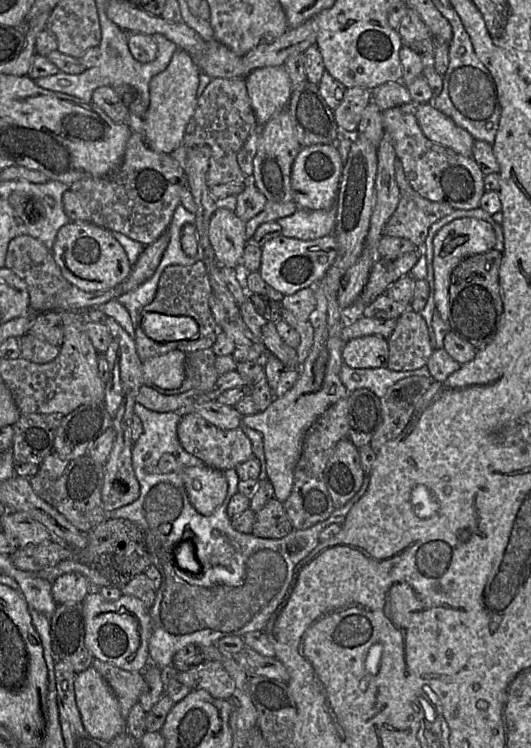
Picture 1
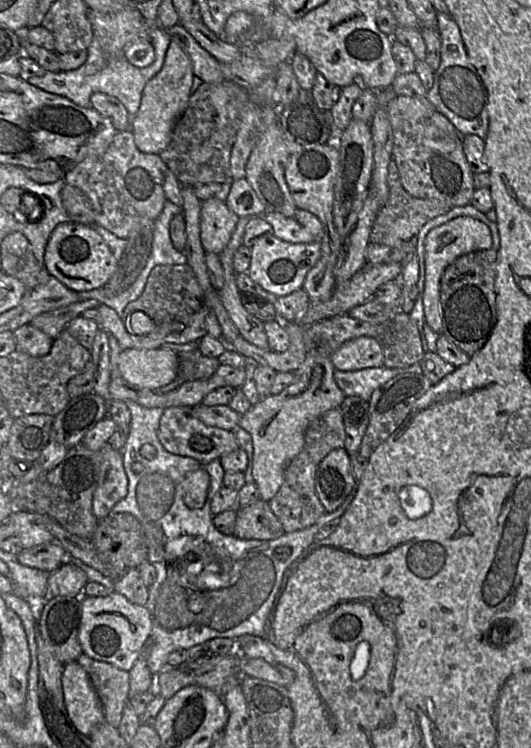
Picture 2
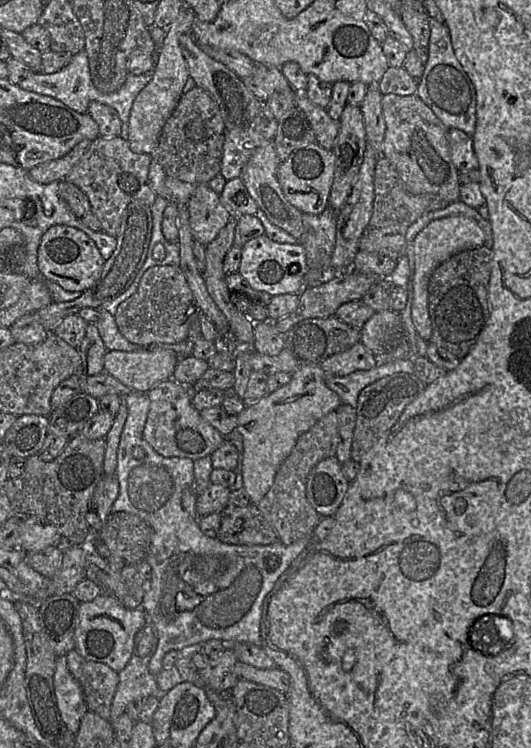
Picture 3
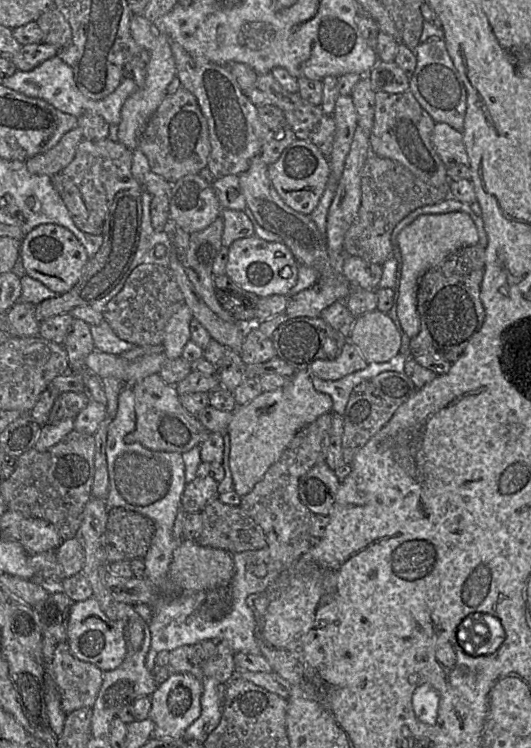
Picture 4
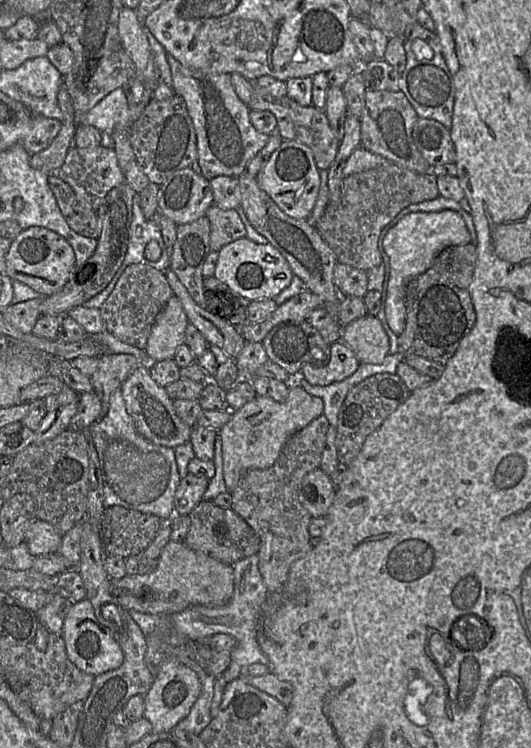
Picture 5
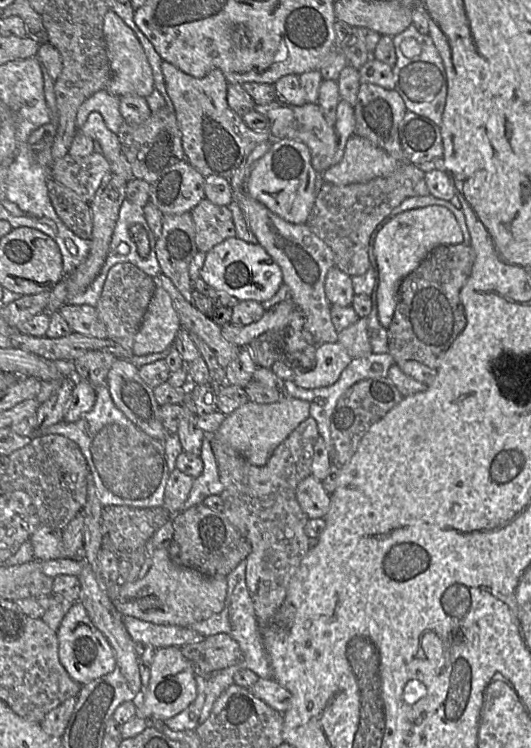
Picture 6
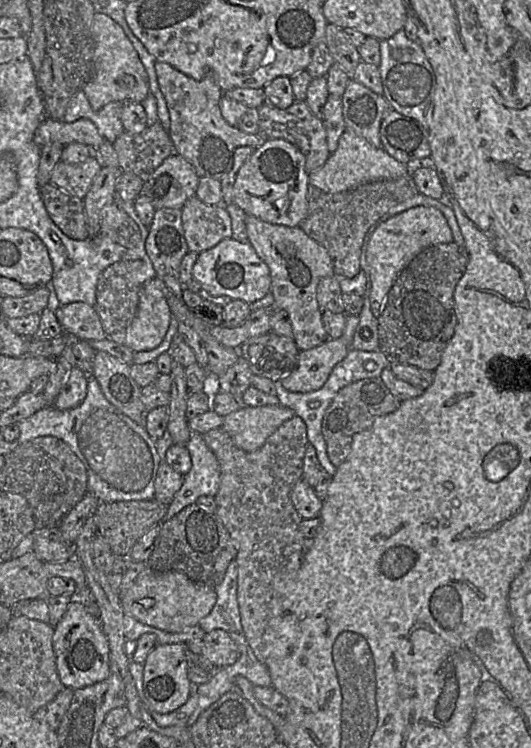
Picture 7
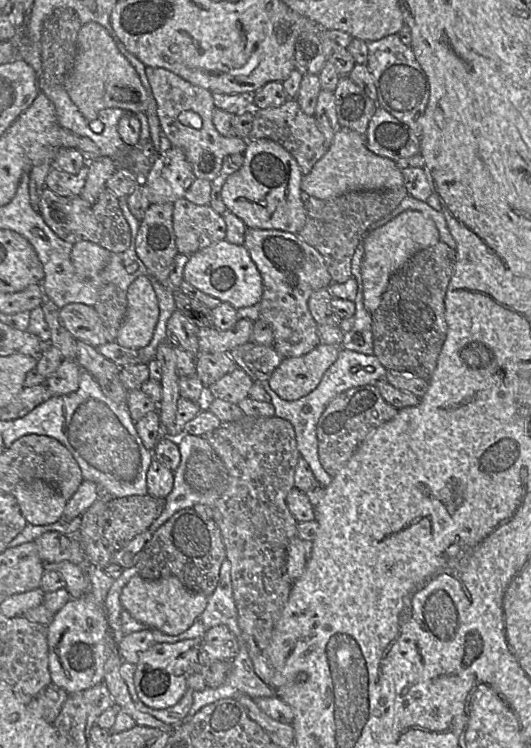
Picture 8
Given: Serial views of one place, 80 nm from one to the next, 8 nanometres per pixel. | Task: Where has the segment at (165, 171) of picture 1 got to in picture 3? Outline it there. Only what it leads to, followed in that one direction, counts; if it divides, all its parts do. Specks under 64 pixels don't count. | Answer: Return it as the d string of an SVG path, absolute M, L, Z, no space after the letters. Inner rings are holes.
M121 136L99 137L91 141L91 145L80 161L66 175L67 182L76 185L89 199L91 208L98 218L102 231L106 234L116 237L122 216L127 206L134 200L141 200L151 206L158 195L152 190L149 182L149 168L152 162L150 154L135 153L130 149L127 139Z

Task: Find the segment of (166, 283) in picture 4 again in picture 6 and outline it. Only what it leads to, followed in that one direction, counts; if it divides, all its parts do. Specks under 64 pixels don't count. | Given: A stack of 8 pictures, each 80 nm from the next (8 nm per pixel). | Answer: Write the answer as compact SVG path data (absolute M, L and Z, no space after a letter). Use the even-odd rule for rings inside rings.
M124 262L115 264L107 273L100 299L96 305L98 316L105 325L107 338L126 349L132 349L148 305L159 283L135 265Z

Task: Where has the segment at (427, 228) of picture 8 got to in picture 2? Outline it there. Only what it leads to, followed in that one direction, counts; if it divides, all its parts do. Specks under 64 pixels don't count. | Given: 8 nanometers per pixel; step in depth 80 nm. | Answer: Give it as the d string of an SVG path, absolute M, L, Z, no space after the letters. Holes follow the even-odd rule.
M460 216L438 227L433 228L425 238L425 276L426 283L420 294L424 307L425 323L436 332L441 331L442 314L440 305L440 280L447 268L461 255L489 249L492 247L492 236L489 227L473 217Z

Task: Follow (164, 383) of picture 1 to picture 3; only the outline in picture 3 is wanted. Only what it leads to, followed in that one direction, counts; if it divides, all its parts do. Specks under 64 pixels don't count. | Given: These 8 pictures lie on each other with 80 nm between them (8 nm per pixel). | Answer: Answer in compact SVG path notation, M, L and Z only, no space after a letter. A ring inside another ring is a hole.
M136 349L131 352L107 351L104 372L139 393L147 393L155 385L172 379L180 356L172 349Z

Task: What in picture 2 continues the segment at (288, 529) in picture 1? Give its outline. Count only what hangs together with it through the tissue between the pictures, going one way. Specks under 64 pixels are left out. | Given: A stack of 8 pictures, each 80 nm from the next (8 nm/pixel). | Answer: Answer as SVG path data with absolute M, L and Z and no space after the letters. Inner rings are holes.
M257 500L236 510L233 535L240 539L273 540L285 534L269 502Z

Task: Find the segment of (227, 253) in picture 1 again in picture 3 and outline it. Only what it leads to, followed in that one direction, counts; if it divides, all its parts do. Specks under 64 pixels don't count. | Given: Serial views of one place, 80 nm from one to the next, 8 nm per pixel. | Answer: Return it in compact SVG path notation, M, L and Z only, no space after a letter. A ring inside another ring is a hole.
M198 184L187 202L189 225L195 241L207 245L235 217L207 184Z

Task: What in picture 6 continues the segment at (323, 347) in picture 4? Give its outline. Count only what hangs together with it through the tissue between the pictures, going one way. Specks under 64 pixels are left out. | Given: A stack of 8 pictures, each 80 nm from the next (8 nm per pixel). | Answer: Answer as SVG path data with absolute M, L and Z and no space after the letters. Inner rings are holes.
M285 326L261 334L247 348L257 367L269 368L278 378L287 381L314 366L317 345L304 329Z

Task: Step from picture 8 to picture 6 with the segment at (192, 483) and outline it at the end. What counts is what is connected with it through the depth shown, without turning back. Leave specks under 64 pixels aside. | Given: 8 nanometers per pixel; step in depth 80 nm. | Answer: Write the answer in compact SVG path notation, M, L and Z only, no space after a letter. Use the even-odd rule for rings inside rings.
M206 437L204 440L199 457L203 462L203 471L198 477L194 478L192 488L182 511L202 503L210 495L220 495L223 490L218 464L210 447L209 437Z

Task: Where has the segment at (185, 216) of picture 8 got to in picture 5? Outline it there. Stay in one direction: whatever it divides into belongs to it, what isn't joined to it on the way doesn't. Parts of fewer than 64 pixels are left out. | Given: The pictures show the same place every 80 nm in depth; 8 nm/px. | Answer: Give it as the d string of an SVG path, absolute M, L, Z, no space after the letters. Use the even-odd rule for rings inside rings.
M213 204L204 217L210 223L212 252L218 252L225 245L246 236L245 226L235 209L223 209Z

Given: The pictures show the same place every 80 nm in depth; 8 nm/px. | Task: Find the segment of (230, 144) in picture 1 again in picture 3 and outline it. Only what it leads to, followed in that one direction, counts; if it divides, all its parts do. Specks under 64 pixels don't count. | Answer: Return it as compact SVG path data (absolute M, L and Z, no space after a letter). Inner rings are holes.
M195 87L180 97L176 108L163 126L157 147L150 155L153 161L162 166L168 177L192 184L207 184L220 175L225 130L225 118L220 104L206 90Z

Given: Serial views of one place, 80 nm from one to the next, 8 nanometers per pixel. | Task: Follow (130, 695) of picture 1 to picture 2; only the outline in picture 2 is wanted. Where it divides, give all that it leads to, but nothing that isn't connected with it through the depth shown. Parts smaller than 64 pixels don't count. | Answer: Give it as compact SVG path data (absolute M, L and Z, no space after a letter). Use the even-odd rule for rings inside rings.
M82 654L76 662L87 672L102 703L105 722L117 728L121 722L124 708L129 704L129 672L121 670L110 663L101 662Z

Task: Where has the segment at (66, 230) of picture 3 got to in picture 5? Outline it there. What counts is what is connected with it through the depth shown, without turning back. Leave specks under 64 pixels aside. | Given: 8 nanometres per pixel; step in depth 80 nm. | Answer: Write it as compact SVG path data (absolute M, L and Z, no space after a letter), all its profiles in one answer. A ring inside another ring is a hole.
M30 227L11 241L4 274L48 297L64 287L75 266L74 250L64 237L43 227Z

